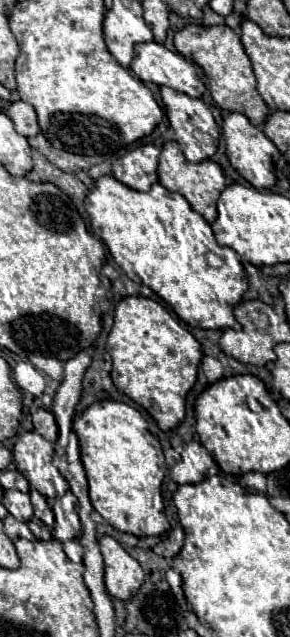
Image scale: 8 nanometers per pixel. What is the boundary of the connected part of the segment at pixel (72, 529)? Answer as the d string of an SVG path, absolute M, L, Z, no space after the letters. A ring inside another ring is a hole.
M68 491L54 503L54 537L62 543L74 539L80 533L80 517L78 517L78 501Z

